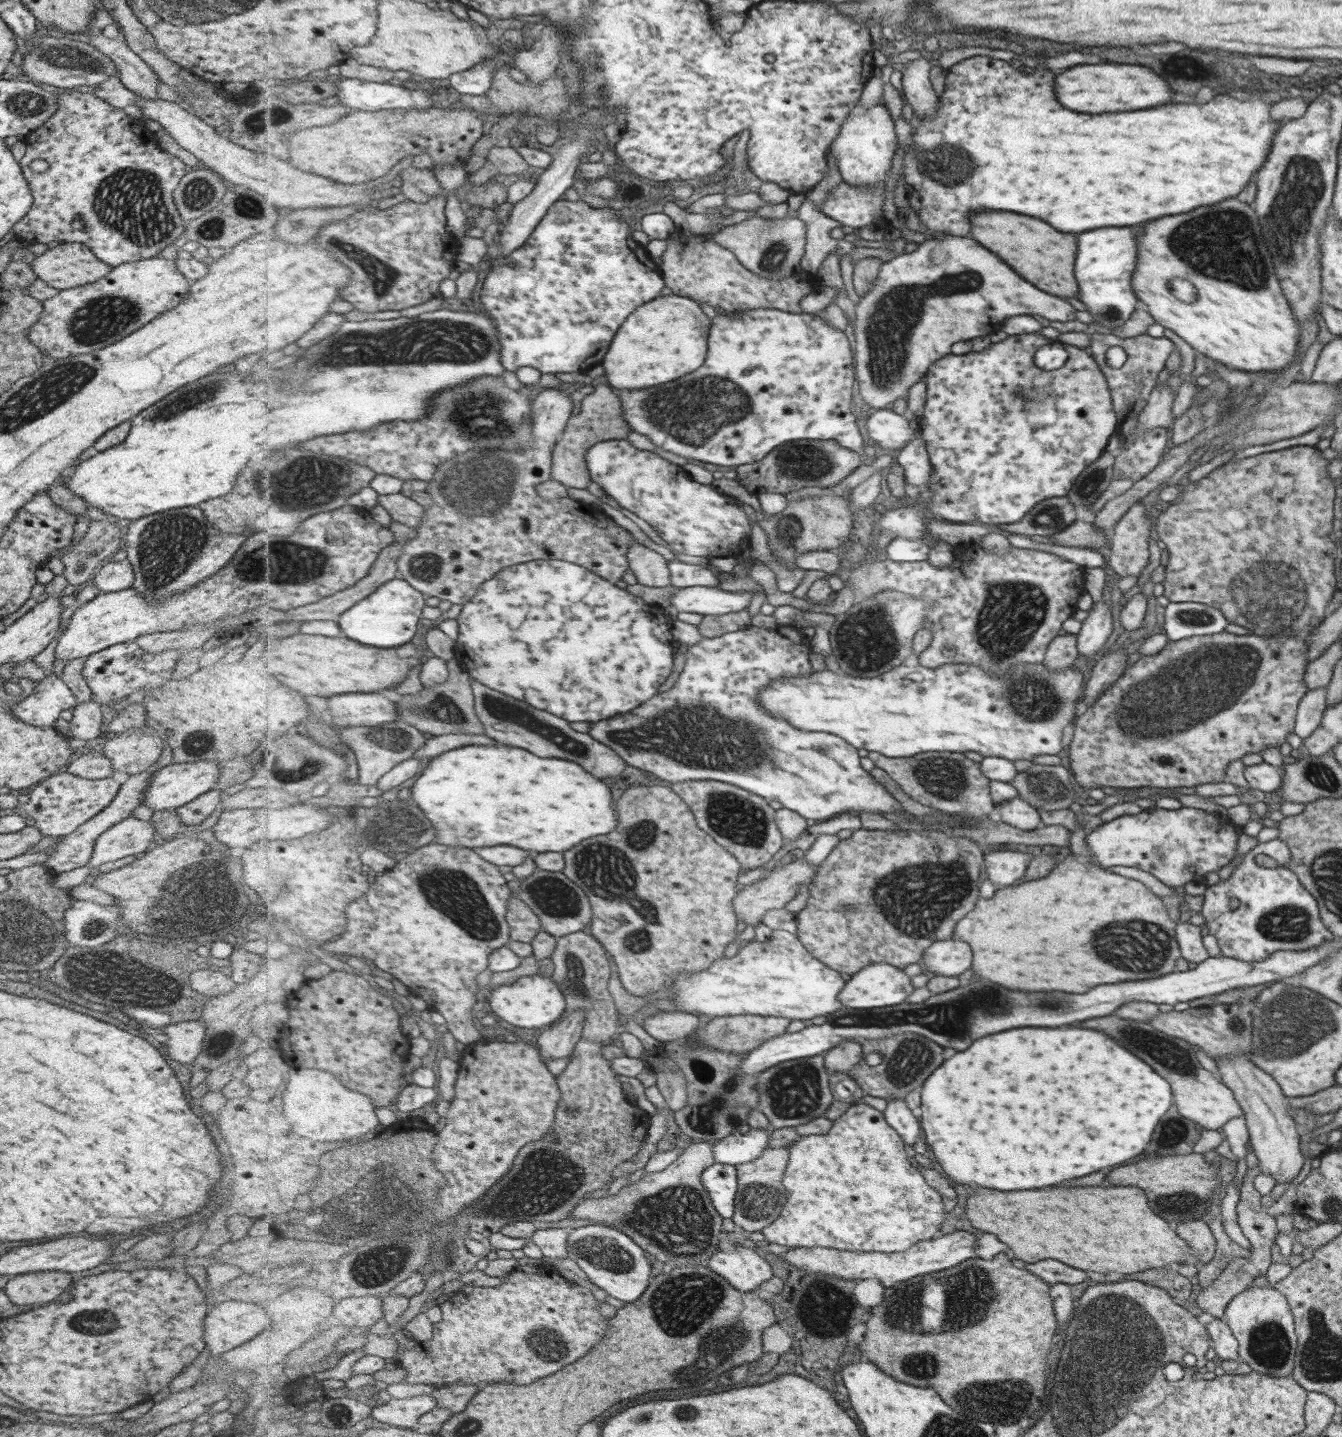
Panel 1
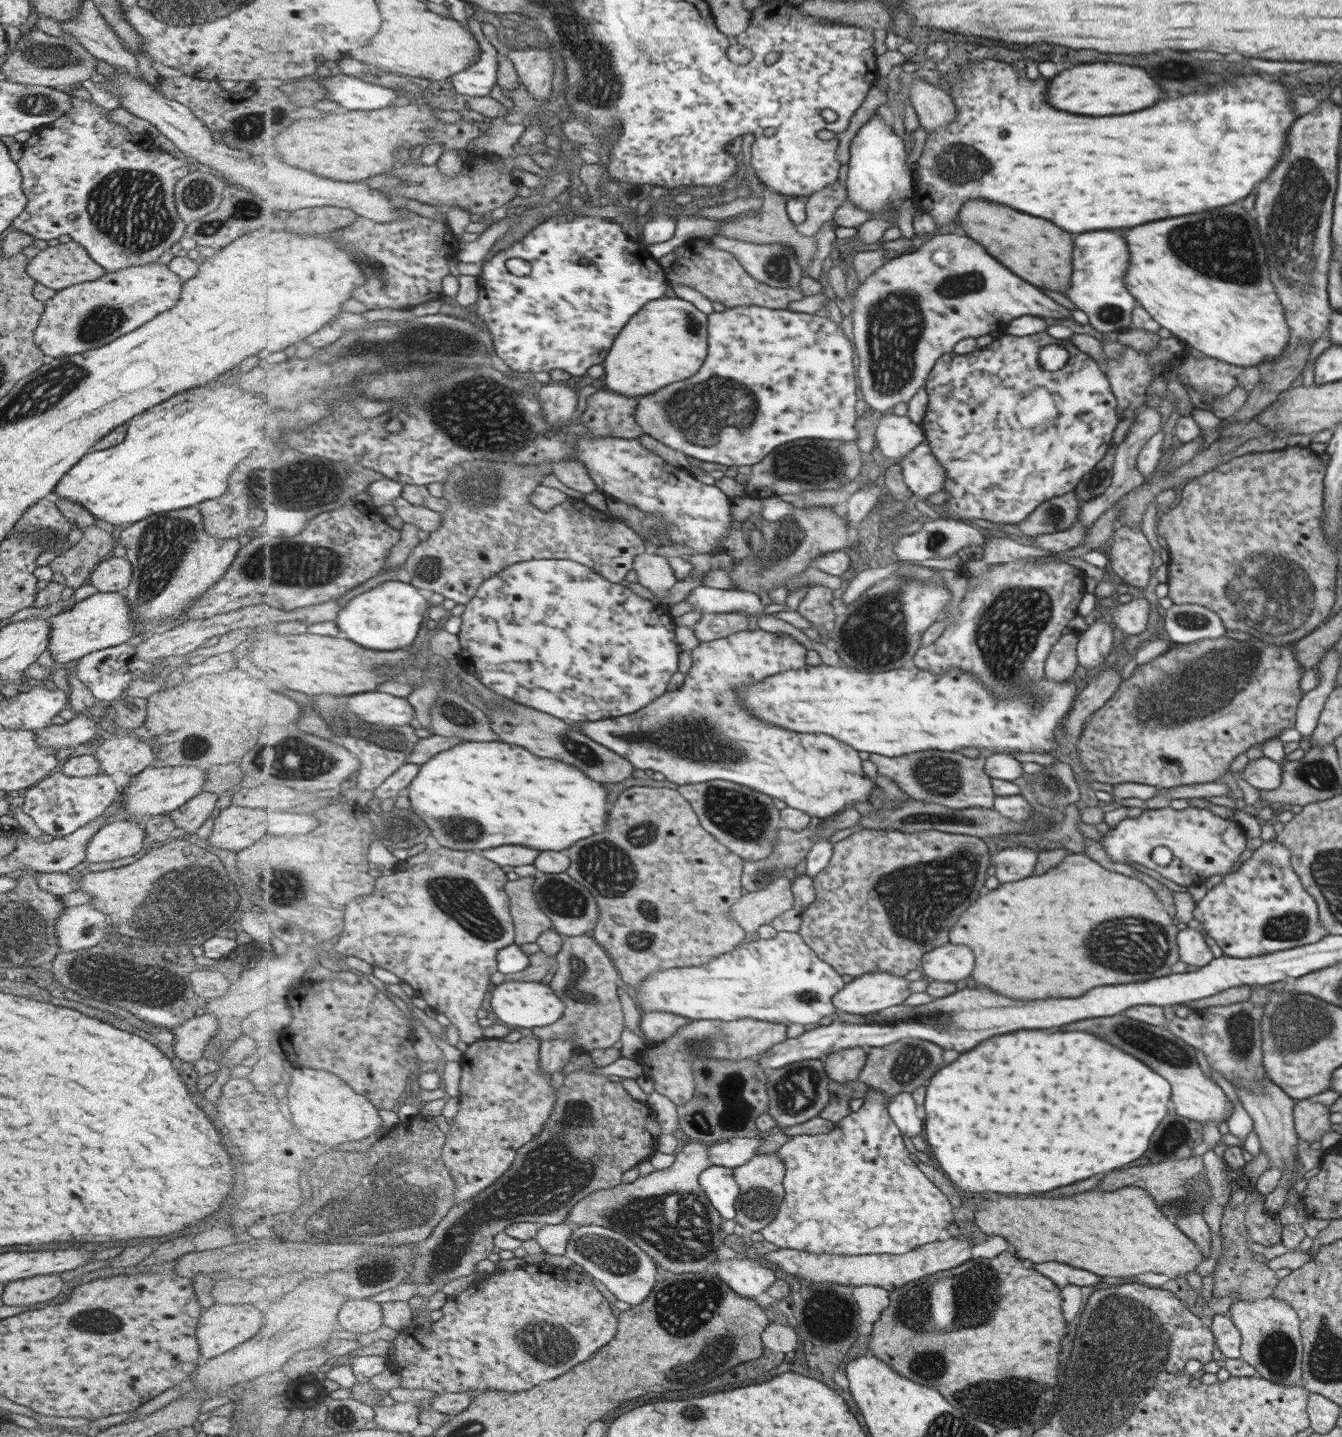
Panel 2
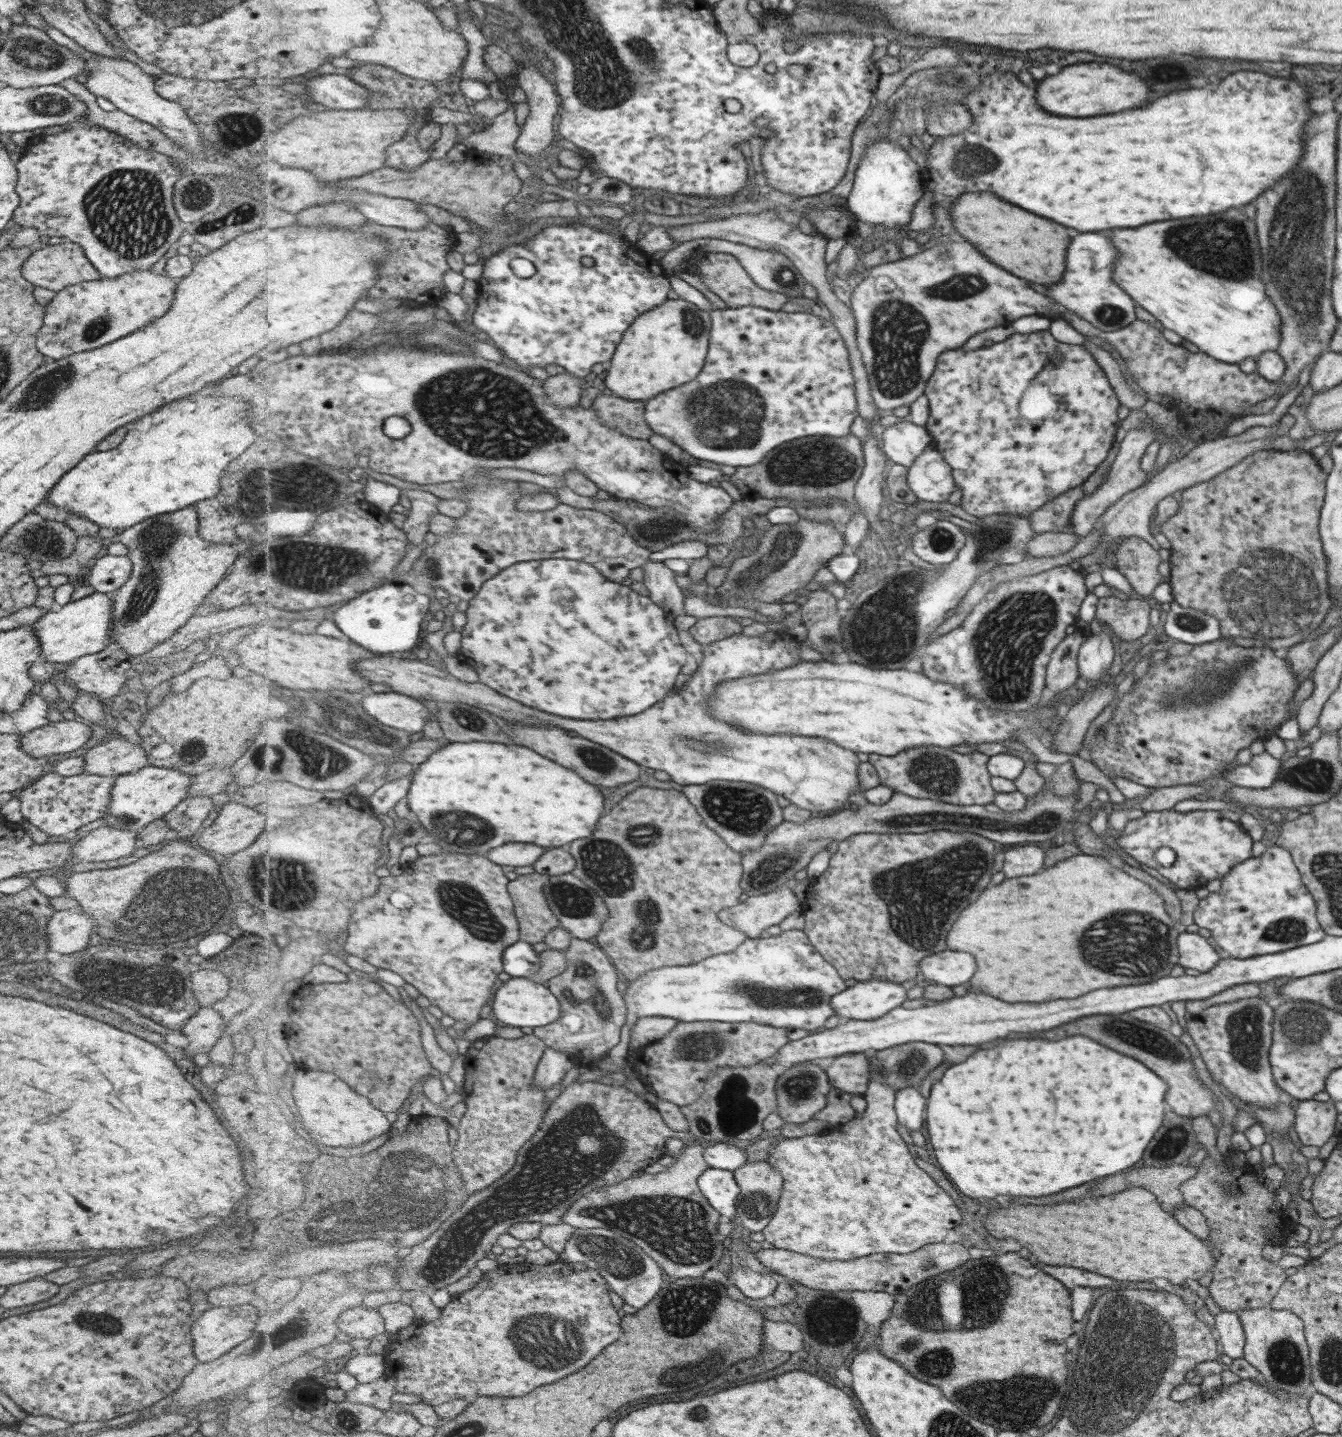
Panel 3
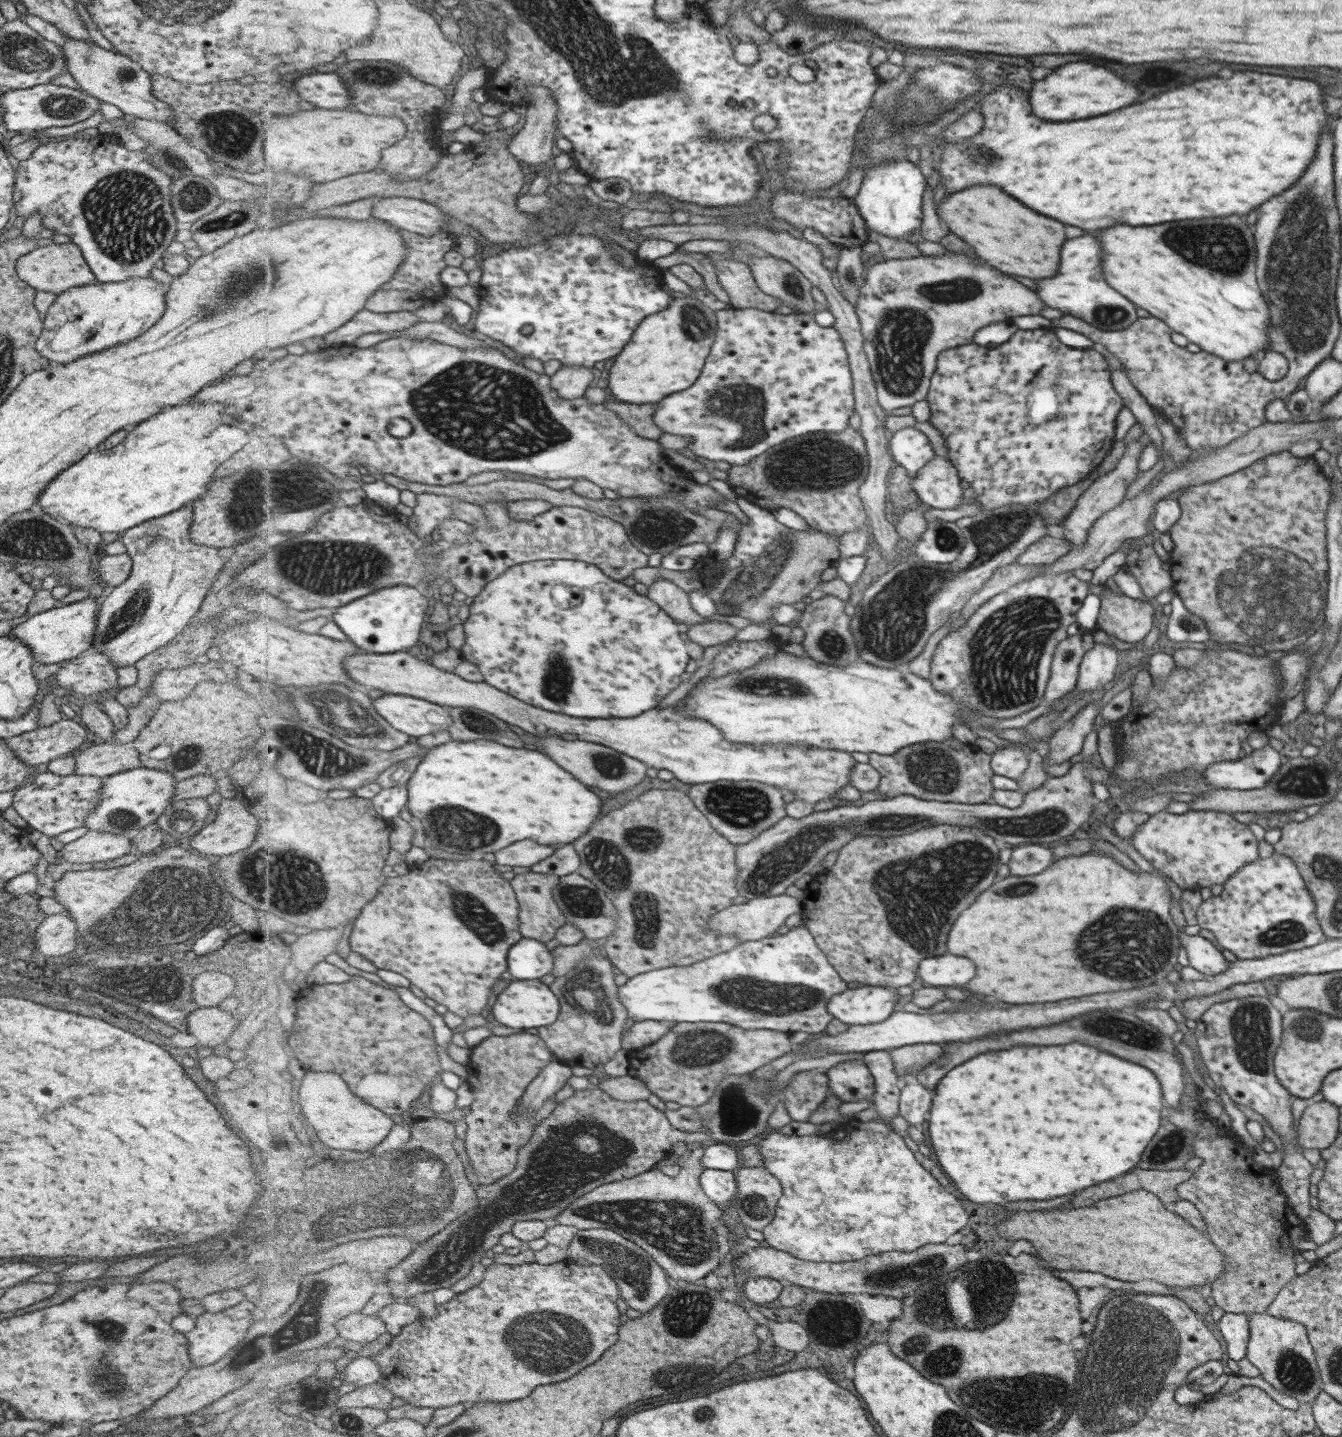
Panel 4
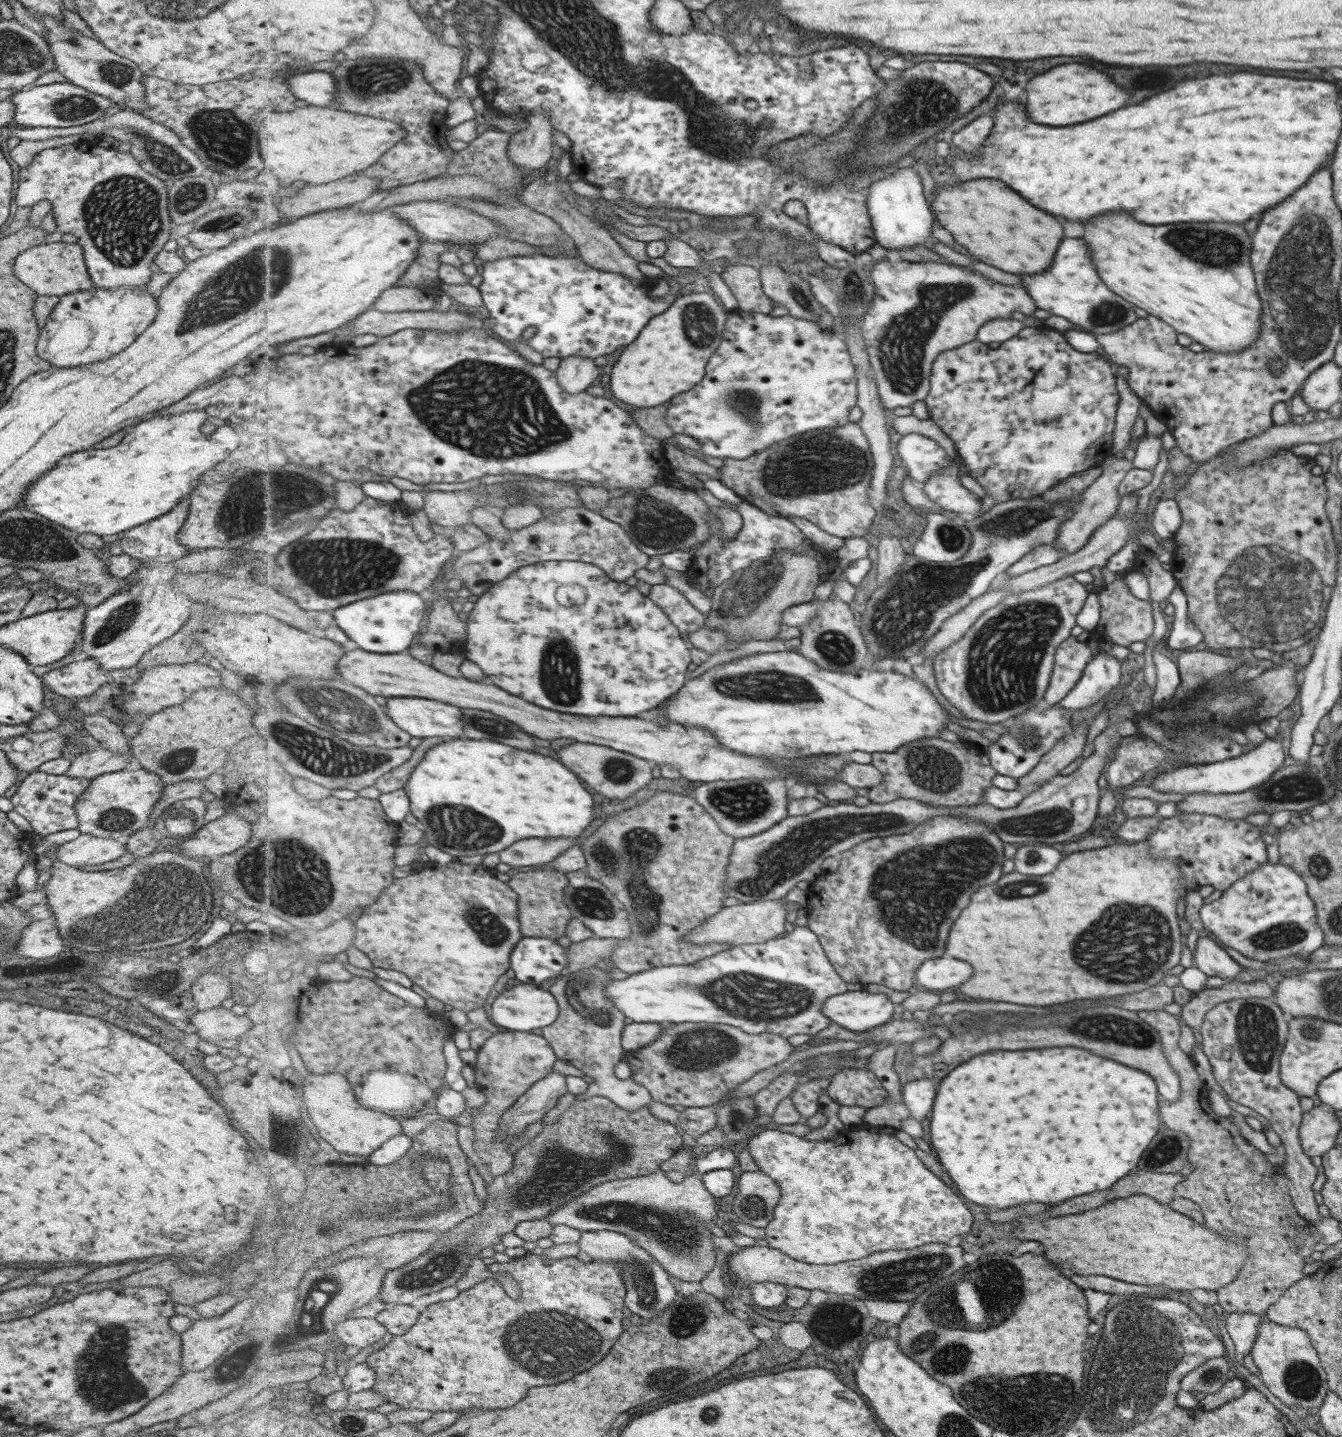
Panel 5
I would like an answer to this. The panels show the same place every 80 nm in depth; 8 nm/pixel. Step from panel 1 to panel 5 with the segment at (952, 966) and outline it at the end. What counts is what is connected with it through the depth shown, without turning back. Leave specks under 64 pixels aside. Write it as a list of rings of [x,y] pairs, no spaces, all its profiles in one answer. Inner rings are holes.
[[[937,958],[921,965],[916,980],[918,988],[942,992],[963,984],[969,980],[969,976],[971,966],[967,962],[955,958]]]

